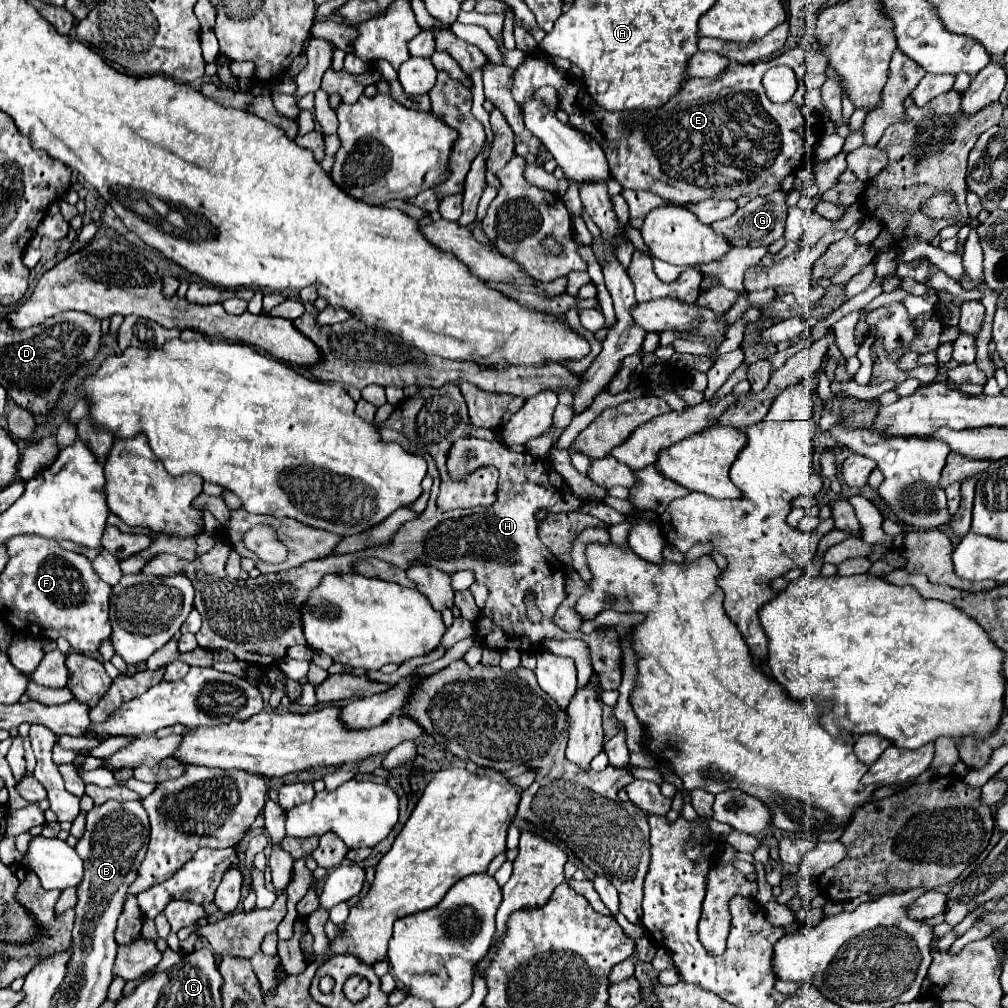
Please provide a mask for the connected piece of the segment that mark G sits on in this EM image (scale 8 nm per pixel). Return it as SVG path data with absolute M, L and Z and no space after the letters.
M774 191L766 197L754 197L746 207L740 207L734 215L714 223L714 231L726 235L736 247L754 247L754 245L770 245L772 241L780 239L784 235L786 227L786 215L788 215L788 205L786 205L786 193L784 191Z

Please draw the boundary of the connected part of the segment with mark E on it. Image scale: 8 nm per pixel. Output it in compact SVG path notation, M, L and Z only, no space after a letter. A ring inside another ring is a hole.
M794 47L786 51L784 55L770 59L770 61L758 61L758 63L730 63L724 73L720 73L714 79L688 79L686 85L682 85L682 93L674 97L674 101L668 101L660 109L650 109L644 113L606 113L606 109L600 109L590 101L590 95L580 85L578 79L566 77L566 73L558 71L550 63L546 63L546 57L542 53L528 55L526 61L514 71L514 83L512 83L512 95L518 101L518 105L524 103L528 95L532 95L542 85L556 87L560 109L564 109L570 115L570 125L592 135L598 139L598 133L602 135L602 147L610 163L612 177L624 187L624 189L642 189L652 191L660 195L666 201L676 203L698 203L704 199L738 199L742 195L756 193L758 189L766 185L780 187L784 177L790 175L794 169L798 169L800 161L806 155L806 137L808 147L816 143L816 133L808 125L806 133L806 119L800 113L806 105L806 55L802 47ZM776 65L788 65L796 71L800 89L788 103L772 103L766 97L766 91L762 87L762 77L770 67Z

